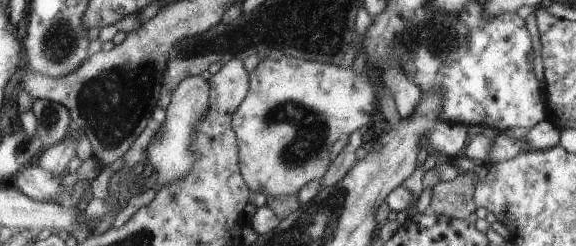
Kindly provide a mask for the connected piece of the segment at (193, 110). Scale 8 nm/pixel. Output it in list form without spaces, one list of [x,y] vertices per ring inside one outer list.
[[[199,76],[184,78],[172,90],[170,99],[165,111],[165,118],[161,123],[160,138],[155,141],[153,135],[145,150],[147,157],[145,166],[150,173],[156,173],[156,182],[162,189],[168,183],[173,182],[173,179],[180,179],[186,175],[190,166],[193,166],[197,154],[189,149],[189,143],[193,138],[193,129],[197,128],[199,119],[209,109],[209,84]]]

